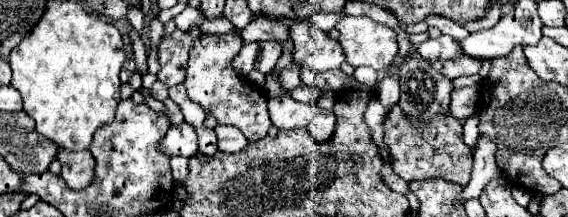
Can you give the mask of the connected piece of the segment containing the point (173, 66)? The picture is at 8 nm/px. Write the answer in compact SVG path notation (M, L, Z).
M192 27L190 31L180 31L176 29L172 35L168 35L160 43L160 81L170 85L184 83L186 77L186 67L188 67L188 53L196 39L200 39L202 31L198 27Z

